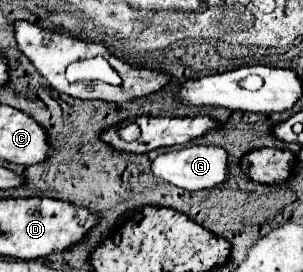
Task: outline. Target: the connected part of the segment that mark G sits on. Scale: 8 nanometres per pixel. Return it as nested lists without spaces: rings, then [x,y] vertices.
[[[187,146],[175,152],[161,154],[153,160],[151,170],[157,178],[183,190],[203,190],[219,186],[227,180],[227,152],[217,146]]]

